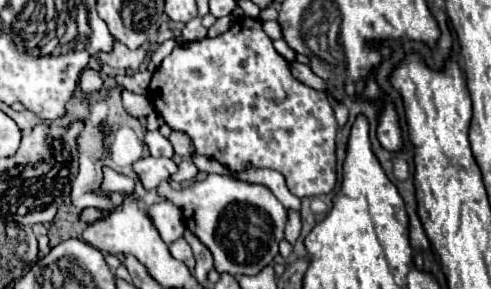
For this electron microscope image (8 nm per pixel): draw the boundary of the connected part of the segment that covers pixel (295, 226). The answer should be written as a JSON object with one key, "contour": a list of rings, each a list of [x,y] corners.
{"contour":[[[289,209],[289,221],[287,221],[287,227],[285,227],[285,239],[289,243],[295,243],[299,233],[301,233],[301,213]]]}

